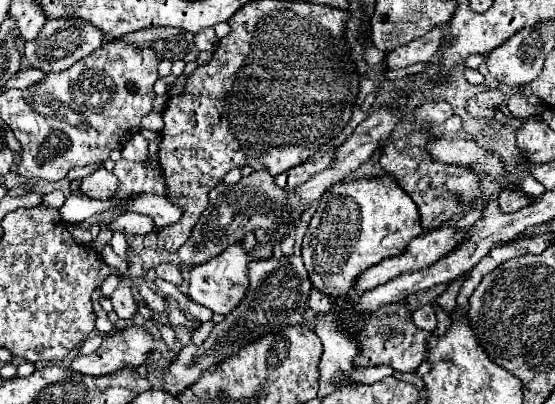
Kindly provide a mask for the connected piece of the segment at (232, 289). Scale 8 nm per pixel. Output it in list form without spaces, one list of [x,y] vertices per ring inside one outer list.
[[[236,244],[236,246],[230,246],[224,250],[224,254],[212,258],[210,262],[206,264],[200,264],[200,266],[194,266],[192,272],[190,272],[190,288],[188,288],[188,296],[214,310],[216,314],[228,314],[232,312],[232,308],[244,298],[244,292],[248,288],[248,276],[246,276],[246,270],[248,270],[248,262],[250,260],[256,260],[256,258],[270,258],[272,256],[272,244],[256,244],[256,250],[254,250],[254,258],[250,258],[246,254],[246,250],[242,248],[242,244]]]

